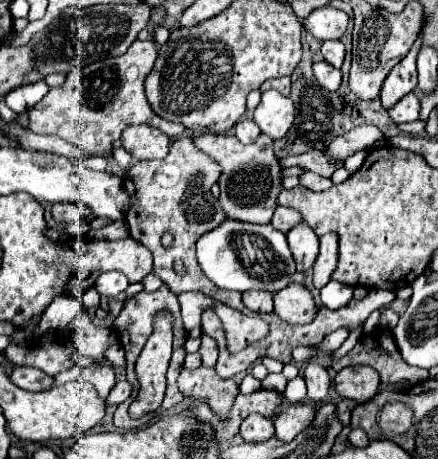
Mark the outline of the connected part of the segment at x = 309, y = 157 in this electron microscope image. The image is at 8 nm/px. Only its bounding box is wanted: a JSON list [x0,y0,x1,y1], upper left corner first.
[280,149,343,177]

